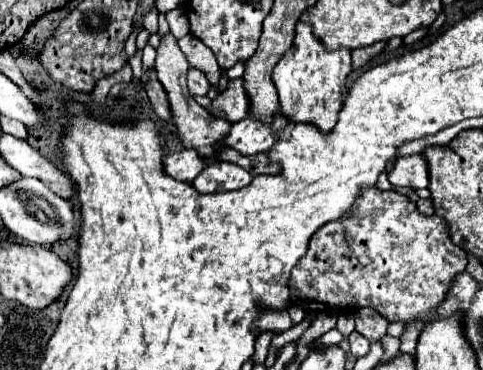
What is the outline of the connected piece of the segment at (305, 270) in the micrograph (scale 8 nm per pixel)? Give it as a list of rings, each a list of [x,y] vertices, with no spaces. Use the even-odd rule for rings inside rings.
[[[376,186],[360,190],[356,206],[348,210],[336,222],[324,224],[316,234],[312,234],[308,252],[296,268],[292,268],[288,288],[290,304],[297,304],[306,313],[319,313],[332,308],[346,308],[350,312],[360,308],[372,308],[380,312],[390,322],[394,320],[416,320],[424,312],[436,308],[452,282],[452,278],[466,268],[466,252],[452,244],[448,236],[448,226],[438,216],[424,216],[418,212],[416,204],[410,202],[404,194],[382,191]]]

